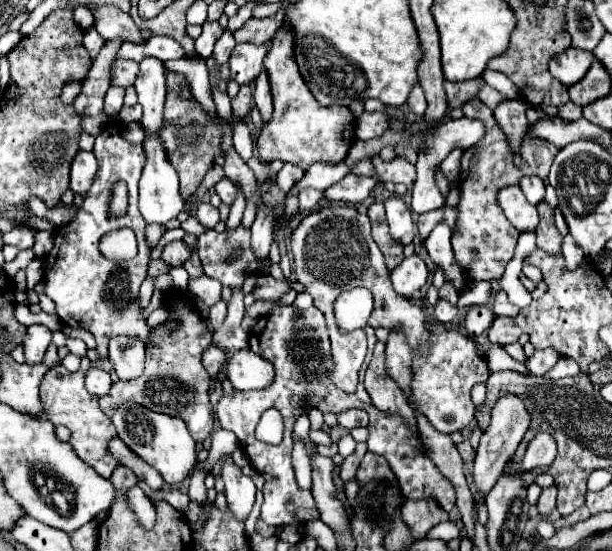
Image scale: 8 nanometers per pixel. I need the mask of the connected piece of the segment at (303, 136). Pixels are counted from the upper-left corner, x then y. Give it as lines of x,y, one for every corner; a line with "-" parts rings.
282,23
276,37
270,41
264,69
270,79
274,115
258,137
260,159
280,159
284,163
298,165
302,171
306,171
312,163
338,165
340,161
344,161
350,145
356,141
356,117
352,115
350,107
318,105
310,89
306,89
306,83
302,81
302,75
298,71
298,63
294,63
294,33
290,33
290,27
286,23

